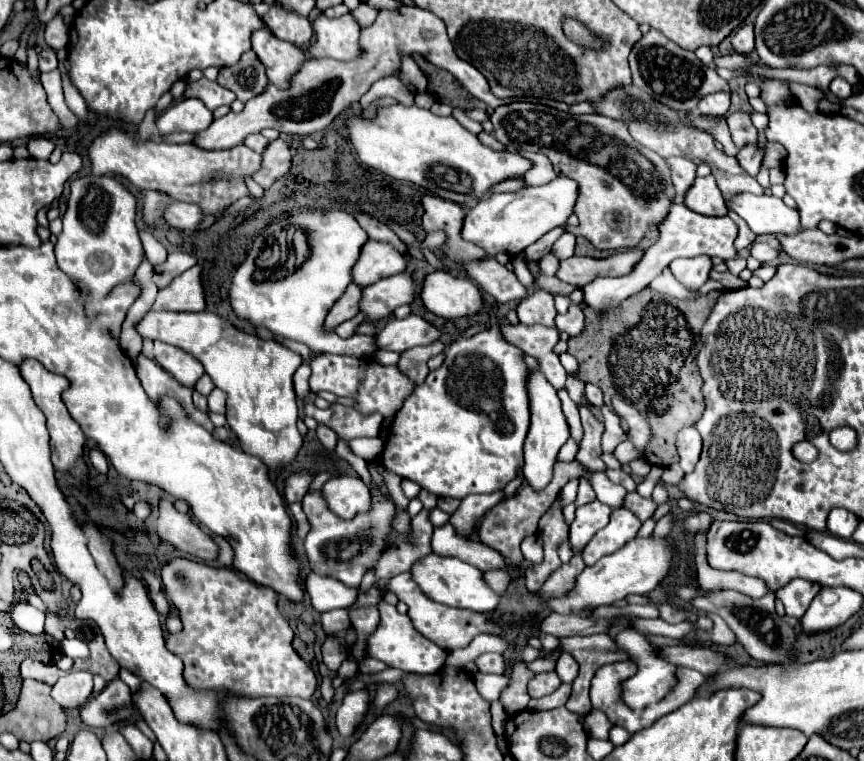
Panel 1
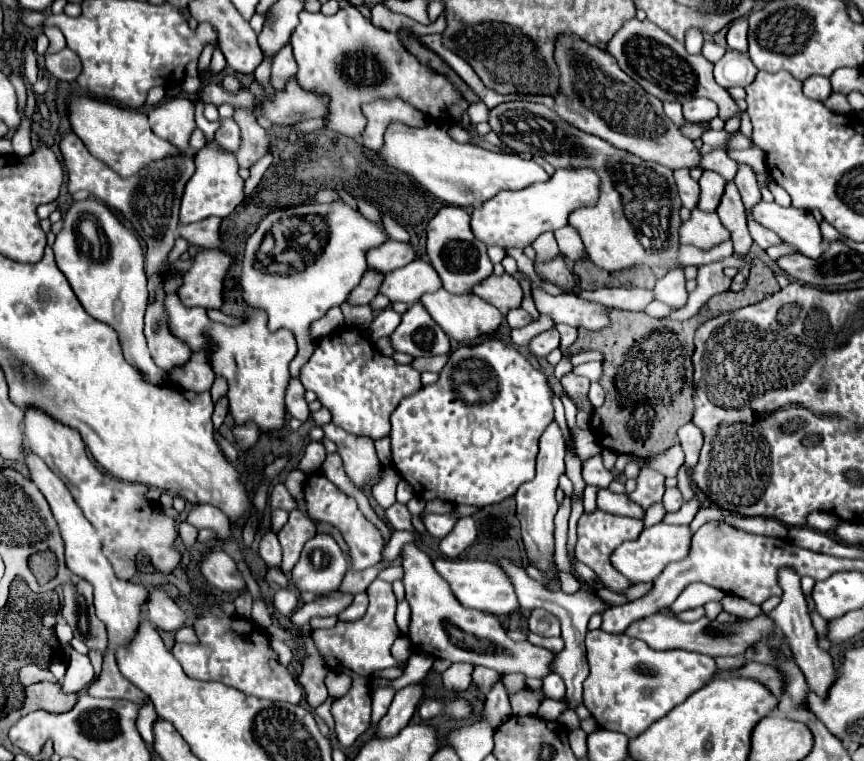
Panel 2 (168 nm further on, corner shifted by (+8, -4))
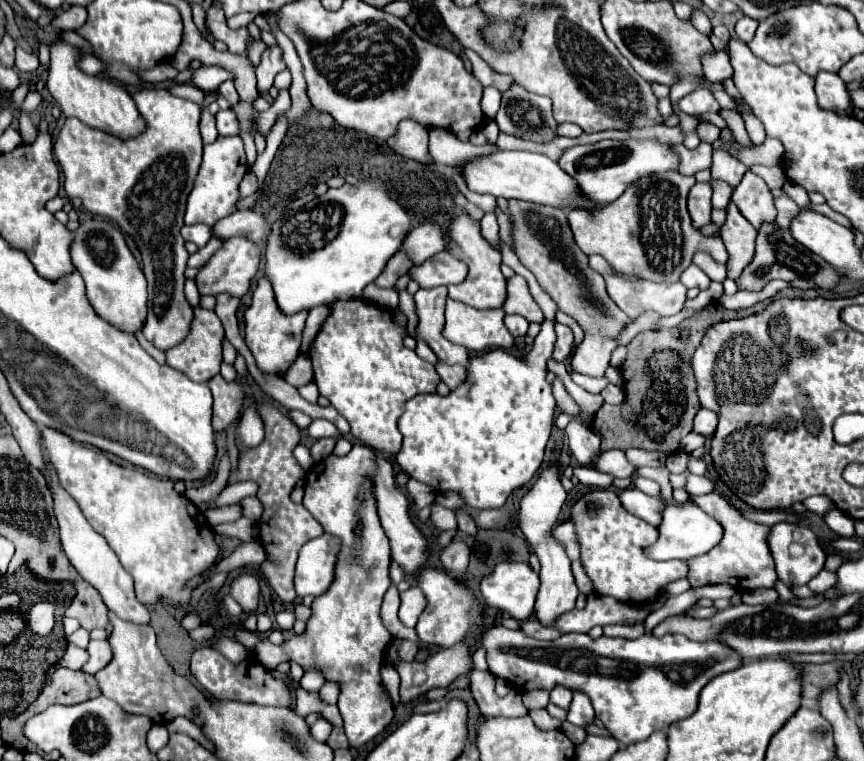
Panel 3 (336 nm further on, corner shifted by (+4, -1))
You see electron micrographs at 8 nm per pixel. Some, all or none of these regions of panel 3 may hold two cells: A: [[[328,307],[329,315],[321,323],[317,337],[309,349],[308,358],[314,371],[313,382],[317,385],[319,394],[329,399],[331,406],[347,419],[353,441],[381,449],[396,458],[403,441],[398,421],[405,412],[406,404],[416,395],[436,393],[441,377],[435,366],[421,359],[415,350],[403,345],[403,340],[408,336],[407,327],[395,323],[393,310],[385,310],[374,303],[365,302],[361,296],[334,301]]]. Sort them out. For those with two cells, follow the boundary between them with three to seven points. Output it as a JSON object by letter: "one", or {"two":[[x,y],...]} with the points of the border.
{"A":"one"}

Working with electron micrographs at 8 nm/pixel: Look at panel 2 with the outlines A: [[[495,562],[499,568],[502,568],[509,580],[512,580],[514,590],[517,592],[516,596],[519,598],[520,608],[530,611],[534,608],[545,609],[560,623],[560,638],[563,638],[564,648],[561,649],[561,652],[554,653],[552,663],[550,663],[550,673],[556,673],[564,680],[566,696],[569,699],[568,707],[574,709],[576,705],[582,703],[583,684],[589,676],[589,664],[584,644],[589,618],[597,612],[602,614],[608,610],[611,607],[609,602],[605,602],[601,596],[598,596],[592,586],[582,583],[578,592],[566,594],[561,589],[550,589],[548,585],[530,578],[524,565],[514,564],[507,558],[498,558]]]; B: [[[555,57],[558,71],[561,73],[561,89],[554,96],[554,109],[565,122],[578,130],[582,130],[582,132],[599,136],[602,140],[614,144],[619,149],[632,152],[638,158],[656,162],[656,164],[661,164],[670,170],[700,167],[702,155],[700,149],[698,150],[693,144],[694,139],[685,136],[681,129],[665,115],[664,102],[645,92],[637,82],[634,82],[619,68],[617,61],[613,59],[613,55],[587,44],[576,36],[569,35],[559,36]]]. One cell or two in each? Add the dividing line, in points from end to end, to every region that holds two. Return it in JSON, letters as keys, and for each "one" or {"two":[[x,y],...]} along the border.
{"A":"one","B":"one"}

